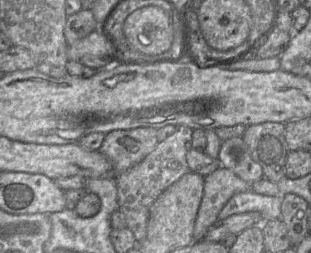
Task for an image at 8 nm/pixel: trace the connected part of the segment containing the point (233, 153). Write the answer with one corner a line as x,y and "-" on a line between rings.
232,137
223,141
218,159
223,167
230,169
248,183
264,178
262,167
252,159
242,137

